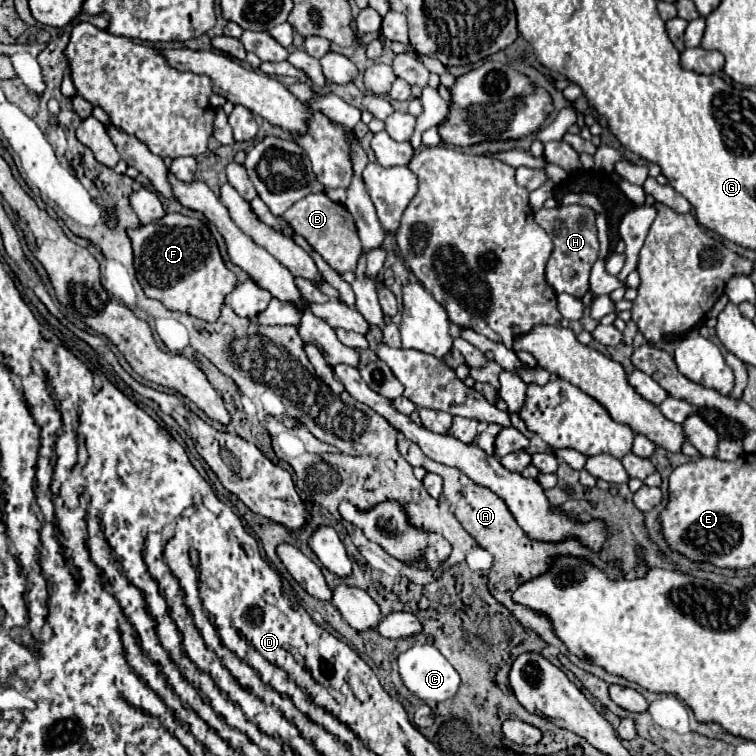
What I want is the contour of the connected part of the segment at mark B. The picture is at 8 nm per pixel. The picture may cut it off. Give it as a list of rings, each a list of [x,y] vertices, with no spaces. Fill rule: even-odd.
[[[312,193],[312,195],[296,201],[284,213],[284,219],[292,225],[292,229],[298,235],[302,235],[314,247],[314,251],[318,251],[324,257],[324,261],[334,271],[338,271],[338,273],[356,271],[358,255],[362,251],[362,243],[358,239],[358,231],[356,231],[354,219],[352,219],[352,215],[348,215],[348,209],[344,205],[334,203],[324,193]]]

